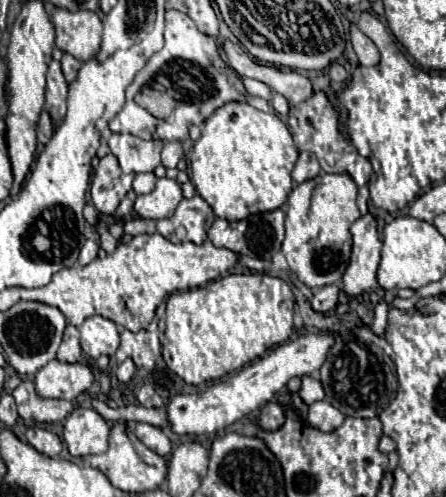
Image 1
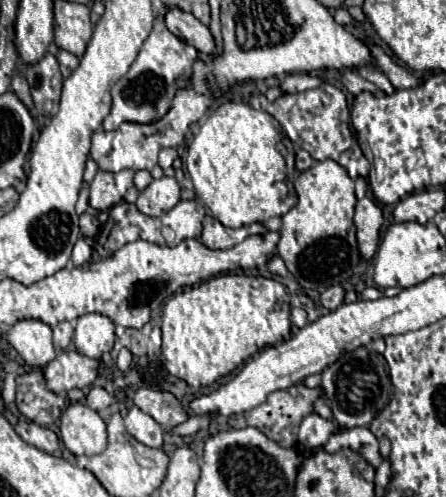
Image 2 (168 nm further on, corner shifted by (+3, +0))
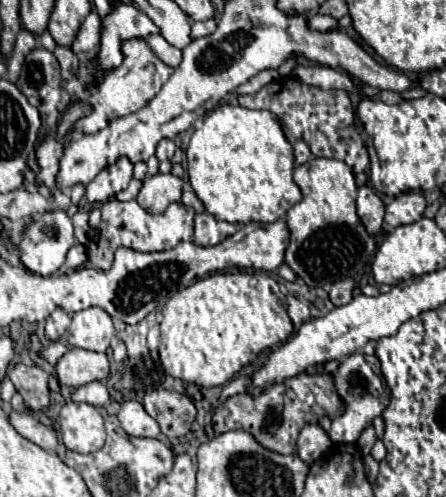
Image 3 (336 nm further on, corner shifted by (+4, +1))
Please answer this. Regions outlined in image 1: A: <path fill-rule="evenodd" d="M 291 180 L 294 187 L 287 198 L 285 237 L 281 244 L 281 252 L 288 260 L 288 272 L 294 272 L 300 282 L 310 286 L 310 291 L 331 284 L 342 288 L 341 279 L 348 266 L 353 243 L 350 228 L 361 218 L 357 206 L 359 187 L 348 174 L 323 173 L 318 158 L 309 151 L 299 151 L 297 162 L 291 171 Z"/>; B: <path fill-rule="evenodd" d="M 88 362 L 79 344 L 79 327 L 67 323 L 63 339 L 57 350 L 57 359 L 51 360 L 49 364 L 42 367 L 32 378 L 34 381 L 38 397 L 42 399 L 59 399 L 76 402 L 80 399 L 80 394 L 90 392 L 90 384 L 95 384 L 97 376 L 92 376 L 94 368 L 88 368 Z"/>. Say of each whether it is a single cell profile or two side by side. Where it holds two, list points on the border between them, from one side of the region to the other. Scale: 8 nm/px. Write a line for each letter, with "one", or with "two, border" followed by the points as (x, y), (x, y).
A: two, border (322, 172), (308, 179), (294, 186)
B: two, border (57, 359), (70, 363), (85, 361)

